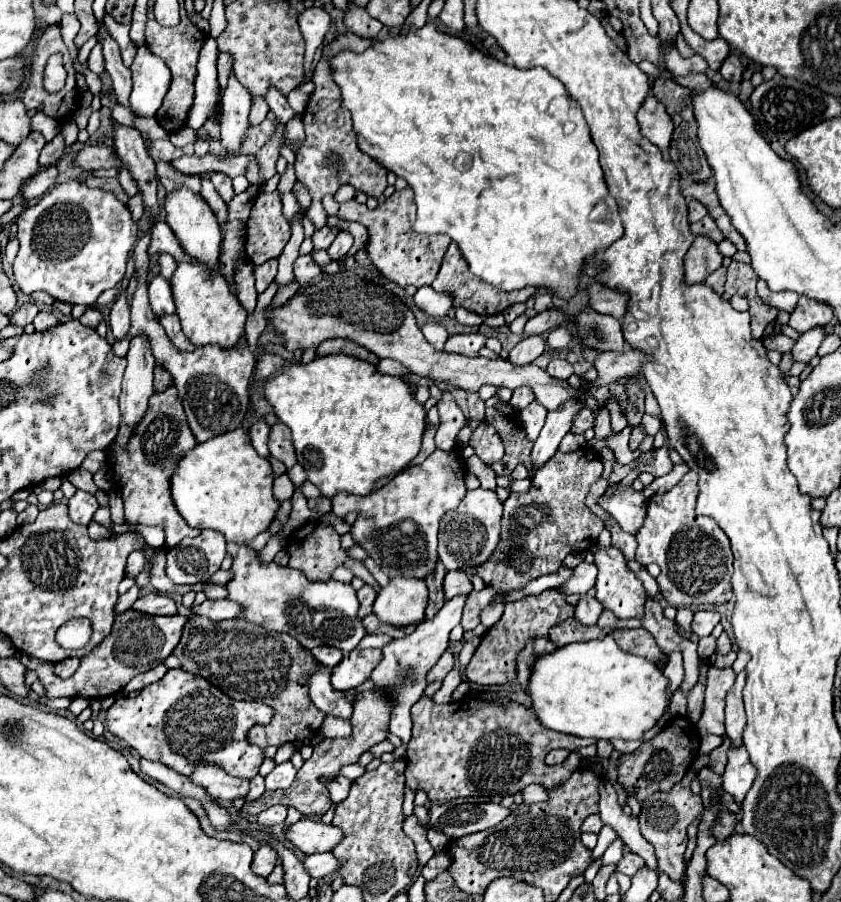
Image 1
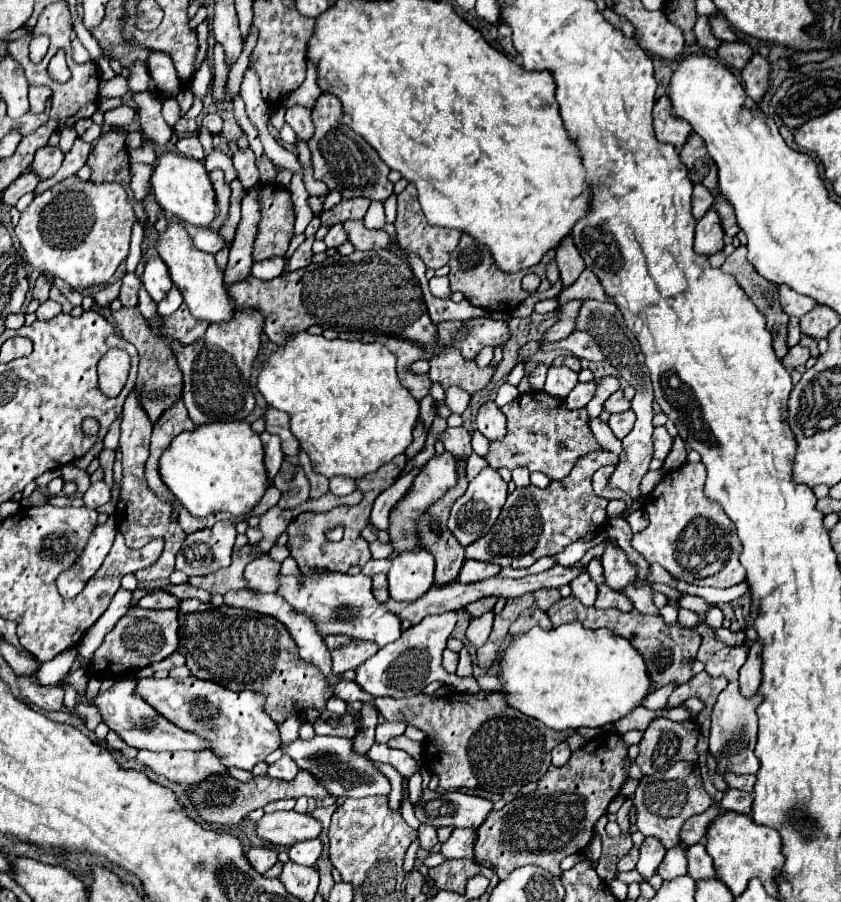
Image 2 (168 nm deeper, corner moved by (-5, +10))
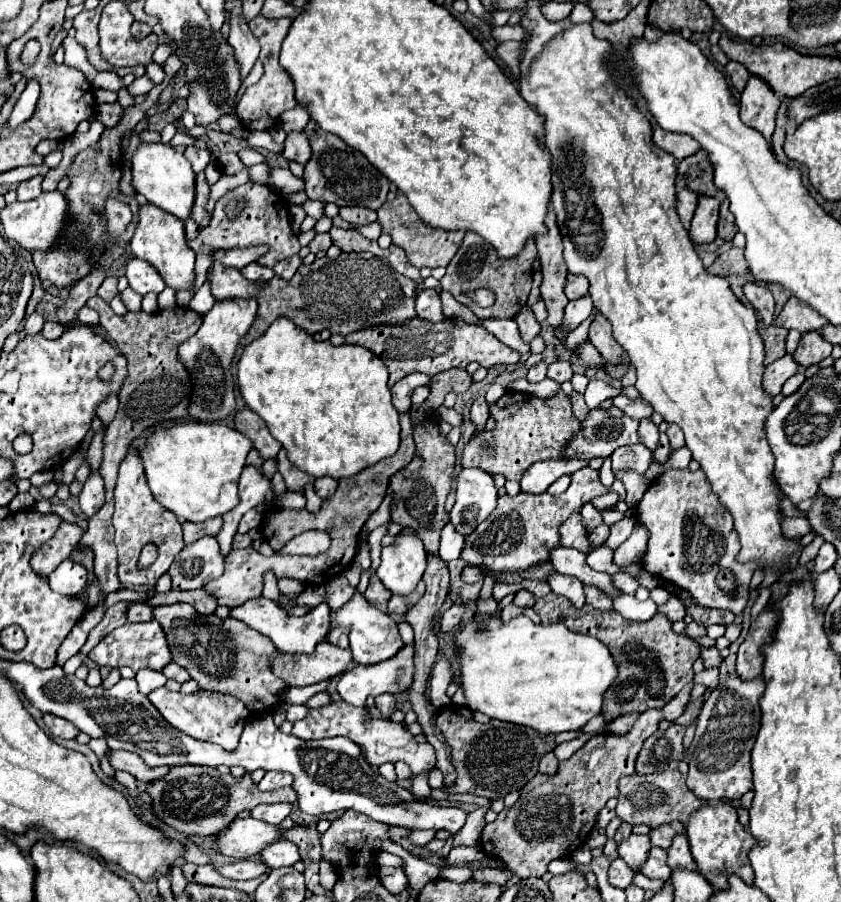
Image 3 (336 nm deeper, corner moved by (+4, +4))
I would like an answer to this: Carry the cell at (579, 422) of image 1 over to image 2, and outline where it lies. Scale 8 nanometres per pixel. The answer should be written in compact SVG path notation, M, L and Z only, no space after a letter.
M618 389L614 395L610 395L610 399L604 403L604 409L608 409L610 413L624 413L630 409L630 401L624 399L624 391Z

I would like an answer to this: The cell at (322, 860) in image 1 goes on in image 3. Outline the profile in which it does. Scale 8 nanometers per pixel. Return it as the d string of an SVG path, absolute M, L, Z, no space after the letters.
M281 839L273 845L269 845L269 849L263 849L261 861L265 861L265 865L269 865L271 869L293 867L297 861L301 861L301 853L299 853L299 847L295 843Z

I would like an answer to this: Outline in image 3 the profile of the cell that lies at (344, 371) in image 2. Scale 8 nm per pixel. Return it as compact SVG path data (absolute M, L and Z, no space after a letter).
M277 319L265 335L261 335L259 339L255 339L253 343L249 343L237 363L237 377L239 377L239 387L241 387L241 395L243 395L243 401L247 403L247 407L251 411L255 411L265 423L267 427L271 429L271 435L285 447L287 451L287 457L293 465L297 465L301 471L305 471L307 475L319 479L319 477L333 477L333 479L343 479L343 477L353 477L357 473L361 473L363 469L379 463L381 459L387 459L391 455L397 453L399 449L399 413L397 409L393 407L391 403L391 391L389 391L389 385L387 385L387 377L389 377L389 371L387 371L387 365L375 355L375 353L369 353L369 349L365 347L357 347L357 345L331 345L329 341L323 341L323 343L317 343L313 341L311 335L307 335L303 329L299 331L297 325L293 325L293 321L289 319Z

